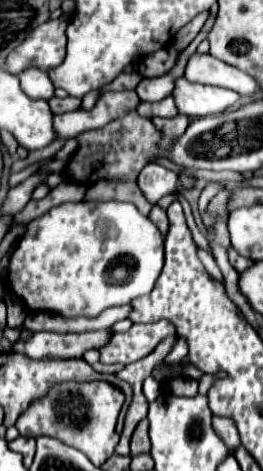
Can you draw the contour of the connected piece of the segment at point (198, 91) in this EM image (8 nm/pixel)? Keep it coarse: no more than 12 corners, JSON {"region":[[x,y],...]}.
{"region":[[176,79],[172,95],[188,117],[236,109],[230,89]]}

